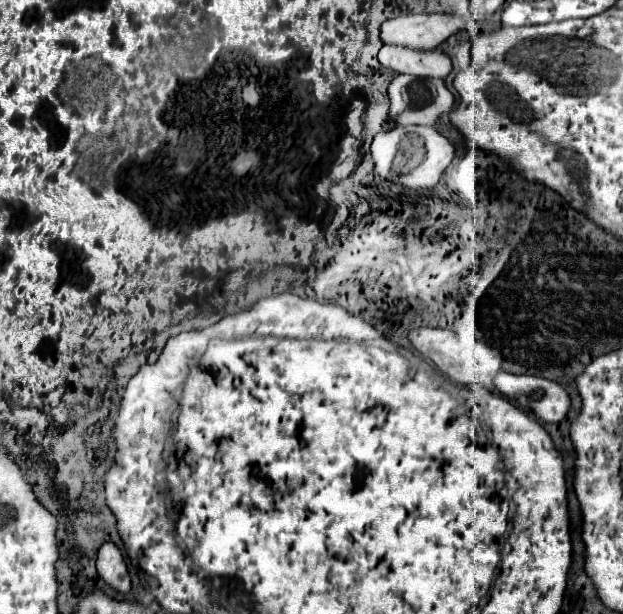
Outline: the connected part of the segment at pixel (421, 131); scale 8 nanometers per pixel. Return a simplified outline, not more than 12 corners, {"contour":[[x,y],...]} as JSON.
{"contour":[[396,126],[372,142],[376,174],[432,188],[454,146],[432,126]]}

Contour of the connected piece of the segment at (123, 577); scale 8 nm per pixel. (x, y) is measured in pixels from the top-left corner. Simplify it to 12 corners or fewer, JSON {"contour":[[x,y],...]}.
{"contour":[[114,542],[98,550],[96,568],[118,592],[130,590],[128,564]]}

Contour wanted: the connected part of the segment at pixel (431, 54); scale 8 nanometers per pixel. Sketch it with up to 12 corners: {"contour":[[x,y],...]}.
{"contour":[[386,44],[382,66],[398,74],[446,78],[450,56]]}

